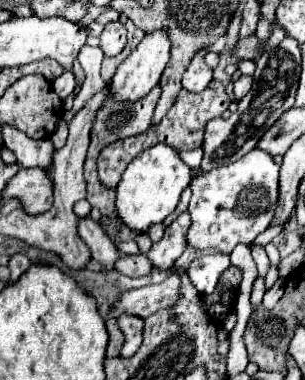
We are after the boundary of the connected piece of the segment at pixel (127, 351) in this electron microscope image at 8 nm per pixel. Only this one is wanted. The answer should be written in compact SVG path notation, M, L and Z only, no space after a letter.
M118 318L118 326L124 334L124 346L120 350L120 358L130 358L142 344L142 326L140 318Z

